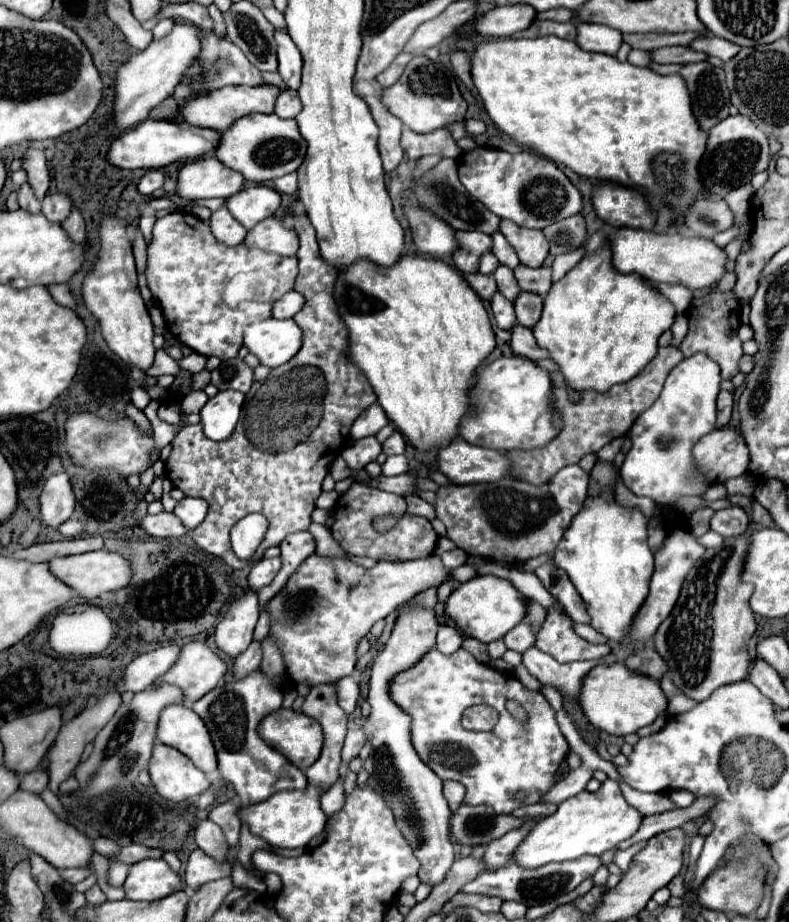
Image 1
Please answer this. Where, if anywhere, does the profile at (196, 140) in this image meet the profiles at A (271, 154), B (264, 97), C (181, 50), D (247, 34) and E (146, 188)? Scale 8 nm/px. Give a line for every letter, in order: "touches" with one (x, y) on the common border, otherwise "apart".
A: touches (216, 144)
B: touches (197, 126)
C: touches (132, 127)
D: apart
E: touches (154, 168)

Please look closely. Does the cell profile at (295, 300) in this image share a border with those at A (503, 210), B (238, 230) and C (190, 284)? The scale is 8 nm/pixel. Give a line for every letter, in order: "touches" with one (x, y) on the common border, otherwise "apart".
A: apart
B: apart
C: touches (277, 300)

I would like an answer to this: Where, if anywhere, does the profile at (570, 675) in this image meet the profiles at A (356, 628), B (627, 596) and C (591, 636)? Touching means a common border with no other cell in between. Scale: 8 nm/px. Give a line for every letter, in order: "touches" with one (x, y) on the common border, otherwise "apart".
A: apart
B: apart
C: apart

